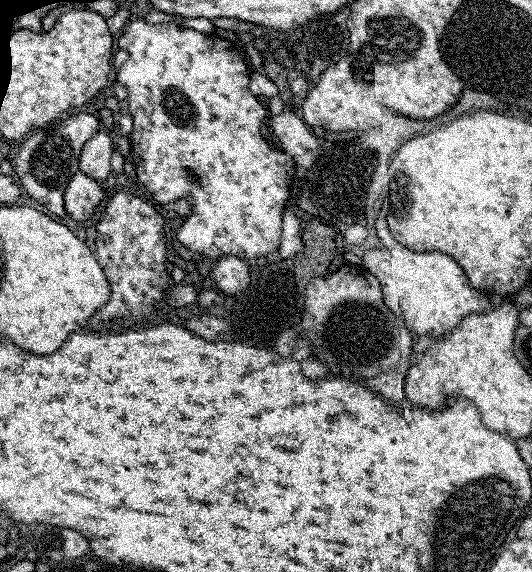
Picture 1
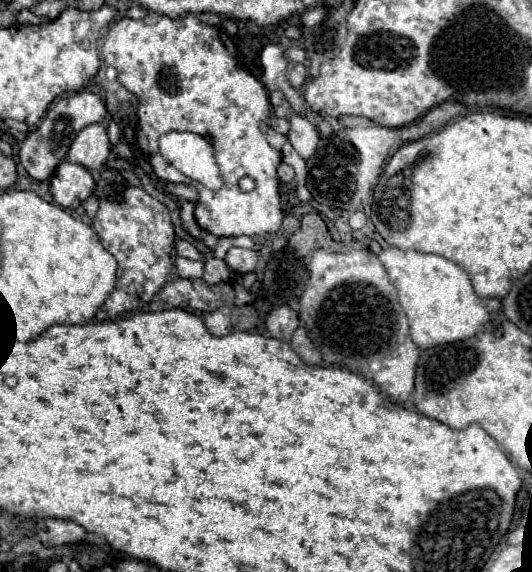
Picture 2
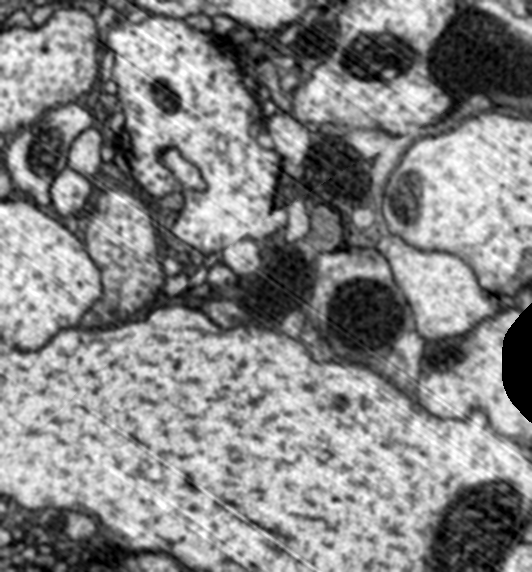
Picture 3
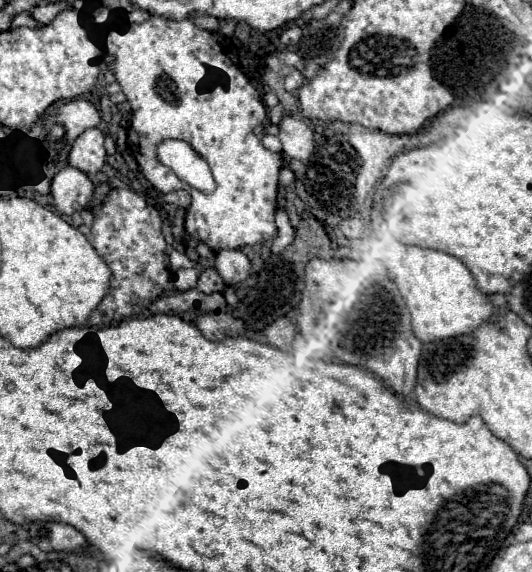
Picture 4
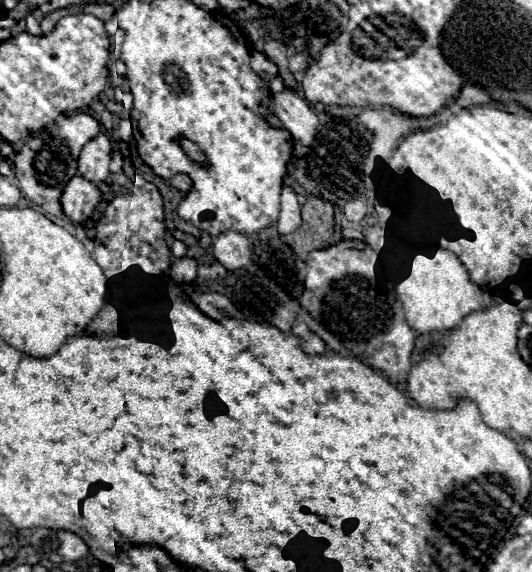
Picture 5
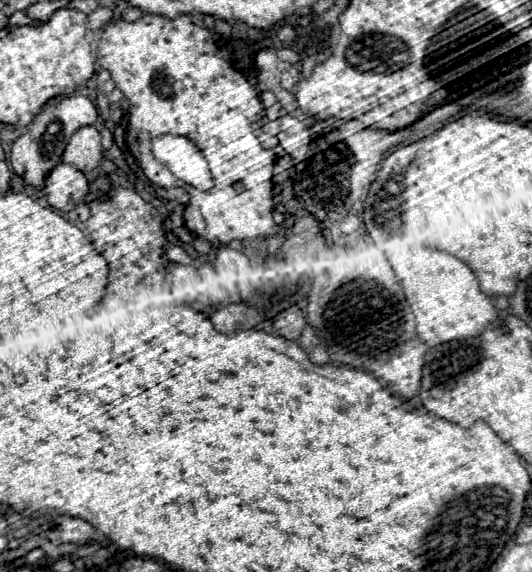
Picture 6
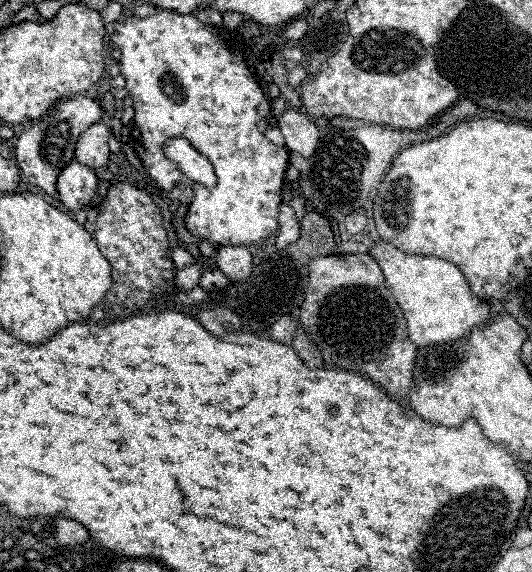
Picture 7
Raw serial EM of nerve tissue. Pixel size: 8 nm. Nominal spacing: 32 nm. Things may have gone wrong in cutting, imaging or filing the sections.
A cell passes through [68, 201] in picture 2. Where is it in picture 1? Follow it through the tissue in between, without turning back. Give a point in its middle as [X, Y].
[83, 197]

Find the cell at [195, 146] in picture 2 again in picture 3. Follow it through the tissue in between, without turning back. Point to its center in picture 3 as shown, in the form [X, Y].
[189, 176]

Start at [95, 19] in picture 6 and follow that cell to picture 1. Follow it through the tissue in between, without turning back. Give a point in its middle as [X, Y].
[115, 24]

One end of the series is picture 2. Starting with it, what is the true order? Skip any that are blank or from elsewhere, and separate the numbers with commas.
2, 6, 4, 7, 3, 5, 1

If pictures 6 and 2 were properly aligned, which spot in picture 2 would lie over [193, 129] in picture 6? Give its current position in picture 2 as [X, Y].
[200, 127]

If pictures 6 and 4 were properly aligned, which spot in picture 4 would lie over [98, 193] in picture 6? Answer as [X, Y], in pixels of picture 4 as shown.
[101, 196]

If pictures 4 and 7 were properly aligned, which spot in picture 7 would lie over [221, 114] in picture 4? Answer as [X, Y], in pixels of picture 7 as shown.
[225, 109]

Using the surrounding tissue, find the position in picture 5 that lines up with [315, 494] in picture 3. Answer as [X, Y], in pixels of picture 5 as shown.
[306, 487]

